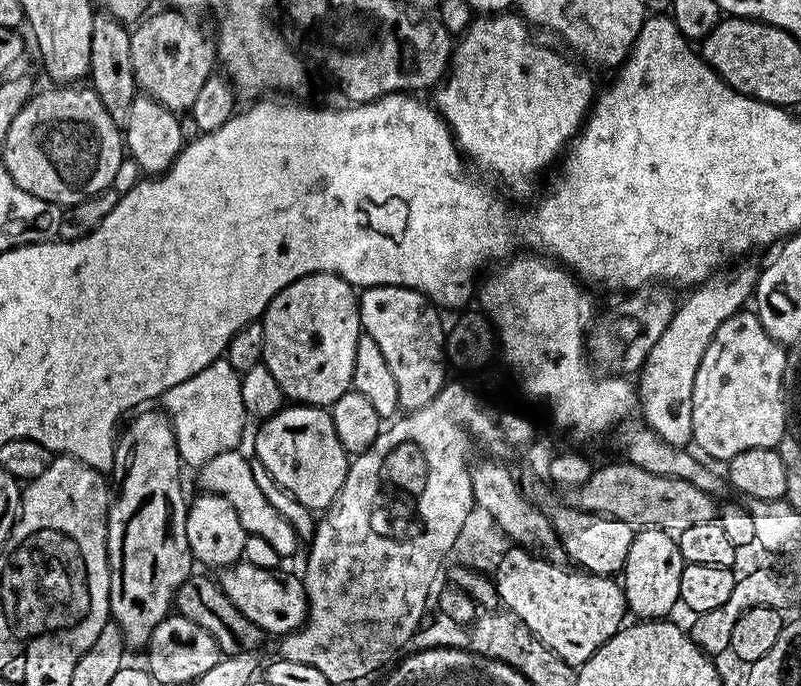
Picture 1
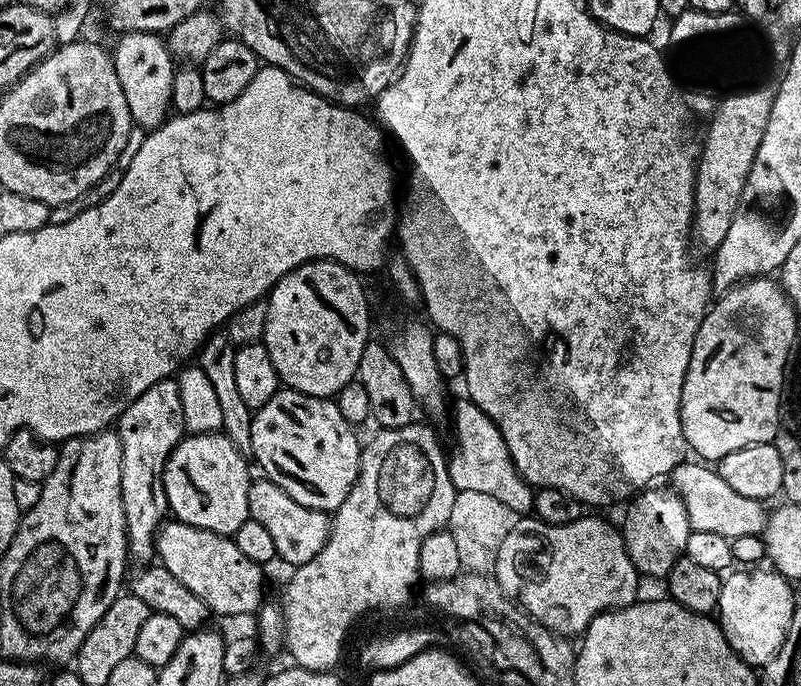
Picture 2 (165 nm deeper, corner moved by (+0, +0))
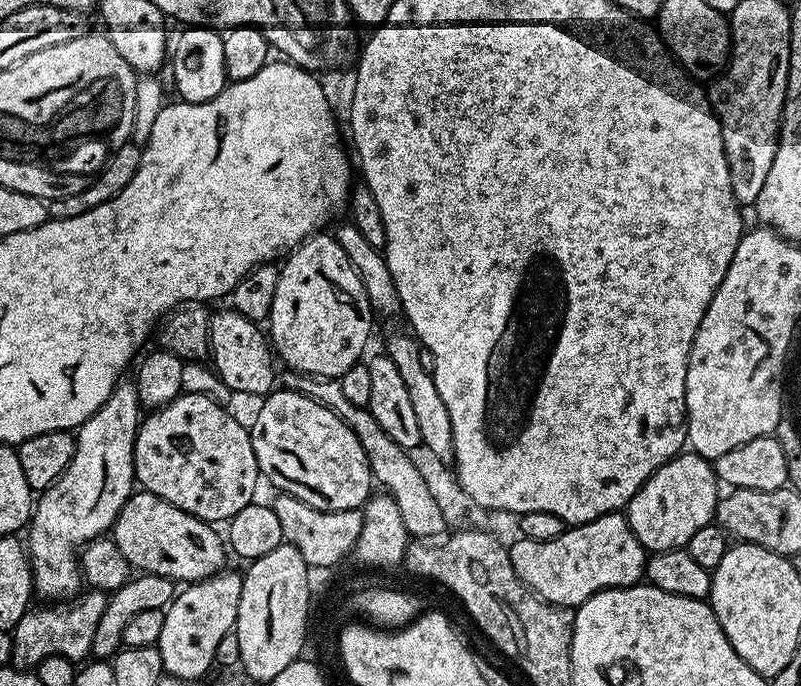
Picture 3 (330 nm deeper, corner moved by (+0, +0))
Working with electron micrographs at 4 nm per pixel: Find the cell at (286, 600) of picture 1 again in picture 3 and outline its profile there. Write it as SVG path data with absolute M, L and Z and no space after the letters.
M136 490L112 524L110 538L133 569L189 585L225 571L226 540L212 528L215 527L209 521L186 514L154 494Z

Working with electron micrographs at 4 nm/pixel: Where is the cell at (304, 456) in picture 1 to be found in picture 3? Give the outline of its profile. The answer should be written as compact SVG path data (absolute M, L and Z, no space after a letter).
M273 391L263 397L256 421L250 424L254 454L265 481L269 480L281 493L298 498L323 512L363 509L374 488L372 466L358 442L358 438L326 406L300 392Z

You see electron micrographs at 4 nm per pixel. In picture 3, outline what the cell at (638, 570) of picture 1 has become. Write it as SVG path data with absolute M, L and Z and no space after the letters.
M691 450L666 462L634 494L626 506L630 530L649 553L683 548L702 526L713 523L718 499L713 465Z

